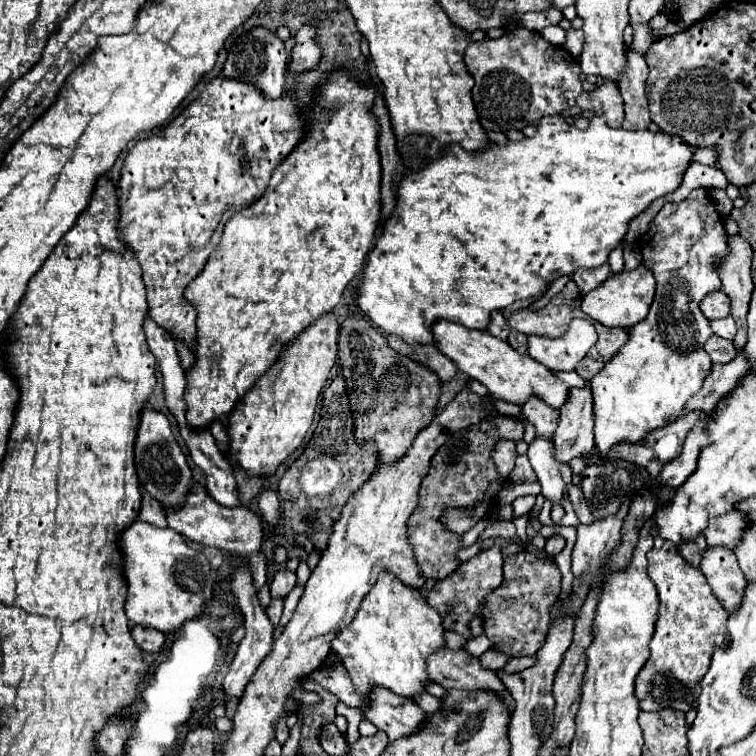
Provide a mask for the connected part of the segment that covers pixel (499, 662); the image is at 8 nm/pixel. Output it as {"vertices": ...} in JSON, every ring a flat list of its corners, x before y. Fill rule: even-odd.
{"vertices":[[489,649,487,653,483,653,483,655,479,657,481,665,483,665,483,667,487,667,487,669,491,669,491,671,501,669,501,667,507,663,507,659,509,659,507,655,503,655,503,653,495,651,495,649]]}

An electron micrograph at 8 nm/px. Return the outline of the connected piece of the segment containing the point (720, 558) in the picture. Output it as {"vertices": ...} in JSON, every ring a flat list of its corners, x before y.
{"vertices":[[711,549,701,561,701,573,707,577,707,583,711,585,717,601,723,605,723,609,733,615,743,603,745,595,745,575,741,567,737,565,737,557,731,549]]}

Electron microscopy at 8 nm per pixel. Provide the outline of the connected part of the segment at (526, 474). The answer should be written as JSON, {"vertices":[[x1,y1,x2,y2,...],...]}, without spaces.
{"vertices":[[527,455,517,457,515,467,513,467,511,475,509,475,509,481,513,481,513,483,535,483,537,481,537,477,535,477,531,465,529,465]]}

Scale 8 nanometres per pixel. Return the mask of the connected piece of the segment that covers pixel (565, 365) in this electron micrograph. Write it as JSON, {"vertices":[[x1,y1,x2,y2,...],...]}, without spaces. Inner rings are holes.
{"vertices":[[573,319,571,329,567,329,567,333,561,339,547,339,547,337,531,335,529,337,529,355,535,361,549,367,551,371,573,371,575,365,585,357,585,353,595,345,595,341,597,341,597,331,595,331,593,323,587,319]]}

